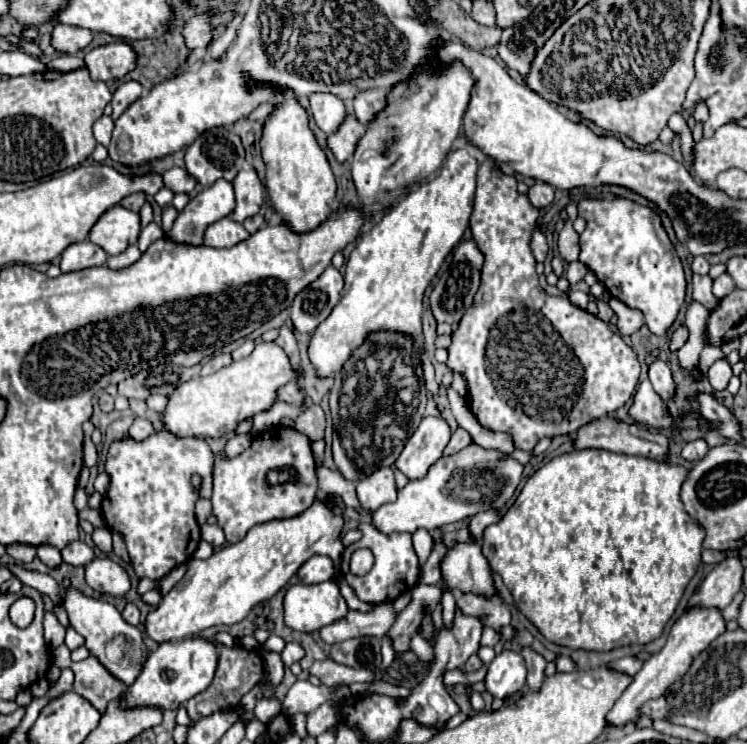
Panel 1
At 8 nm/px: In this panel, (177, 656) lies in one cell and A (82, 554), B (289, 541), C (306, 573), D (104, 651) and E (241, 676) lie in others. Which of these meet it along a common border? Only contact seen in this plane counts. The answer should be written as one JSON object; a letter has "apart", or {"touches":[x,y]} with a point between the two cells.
{"A":"apart","B":{"touches":[175,640]},"C":"apart","D":{"touches":[141,669]},"E":{"touches":[212,679]}}

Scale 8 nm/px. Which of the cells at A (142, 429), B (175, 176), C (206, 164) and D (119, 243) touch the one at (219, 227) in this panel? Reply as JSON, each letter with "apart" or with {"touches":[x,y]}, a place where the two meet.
{"A":"apart","B":"apart","C":"apart","D":"apart"}

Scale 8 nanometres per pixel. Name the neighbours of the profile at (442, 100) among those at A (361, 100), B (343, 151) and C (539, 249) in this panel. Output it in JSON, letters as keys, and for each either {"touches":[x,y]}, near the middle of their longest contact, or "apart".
{"A":{"touches":[379,110]},"B":{"touches":[357,141]},"C":"apart"}

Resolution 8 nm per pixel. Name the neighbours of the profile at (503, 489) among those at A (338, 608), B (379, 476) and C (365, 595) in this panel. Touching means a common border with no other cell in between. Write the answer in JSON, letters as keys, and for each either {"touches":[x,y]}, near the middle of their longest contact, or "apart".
{"A":"apart","B":{"touches":[387,502]},"C":{"touches":[388,533]}}

